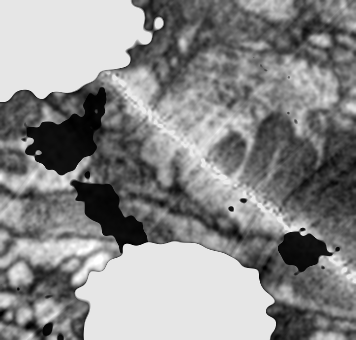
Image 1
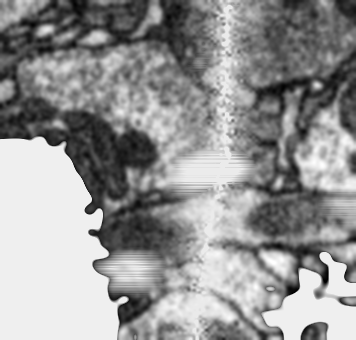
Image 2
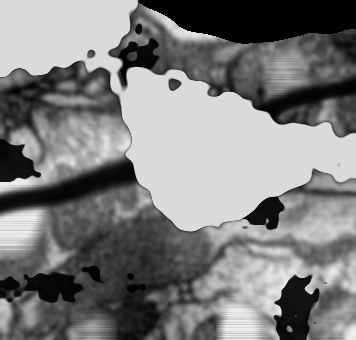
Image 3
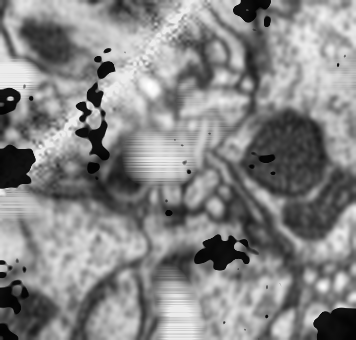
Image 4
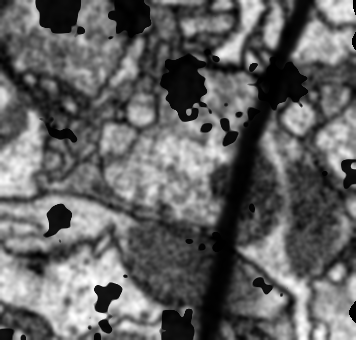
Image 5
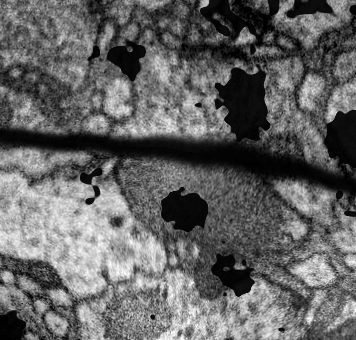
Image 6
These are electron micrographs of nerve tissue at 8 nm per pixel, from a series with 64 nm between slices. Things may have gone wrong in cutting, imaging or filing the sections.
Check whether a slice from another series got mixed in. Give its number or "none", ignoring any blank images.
4

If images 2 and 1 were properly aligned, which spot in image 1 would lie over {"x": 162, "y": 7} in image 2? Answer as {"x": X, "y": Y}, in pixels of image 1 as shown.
{"x": 194, "y": 7}

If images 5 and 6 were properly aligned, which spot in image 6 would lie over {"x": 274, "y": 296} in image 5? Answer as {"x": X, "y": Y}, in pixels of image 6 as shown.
{"x": 312, "y": 236}

